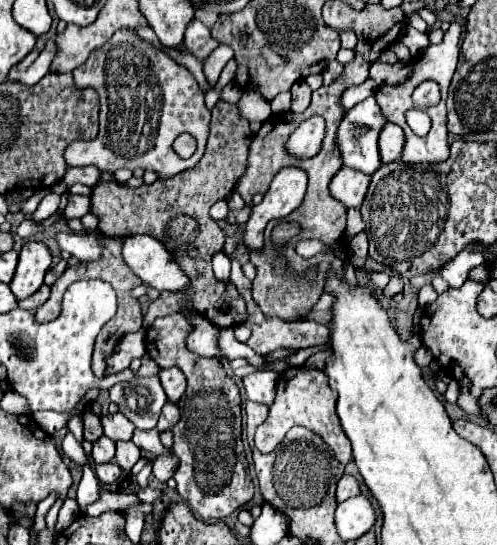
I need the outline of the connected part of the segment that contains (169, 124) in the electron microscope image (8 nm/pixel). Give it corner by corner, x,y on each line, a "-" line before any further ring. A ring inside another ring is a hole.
120,28
98,52
92,52
90,58
80,68
72,70
72,76
78,88
94,88
98,92
100,96
100,132
94,142
72,142
64,152
66,164
70,166
90,166
92,164
104,172
116,172
120,168
128,168
128,170
142,168
142,170
154,170
158,178
166,180
166,178
180,174
182,170
192,168
202,158
204,148
206,148
206,138
208,138
208,124
210,124
210,110
204,104
204,92
200,90
198,82
186,68
178,66
168,54
154,48
150,42
142,40
136,34
136,30
-
182,132
192,134
198,142
196,152
188,160
182,160
172,150
172,142

